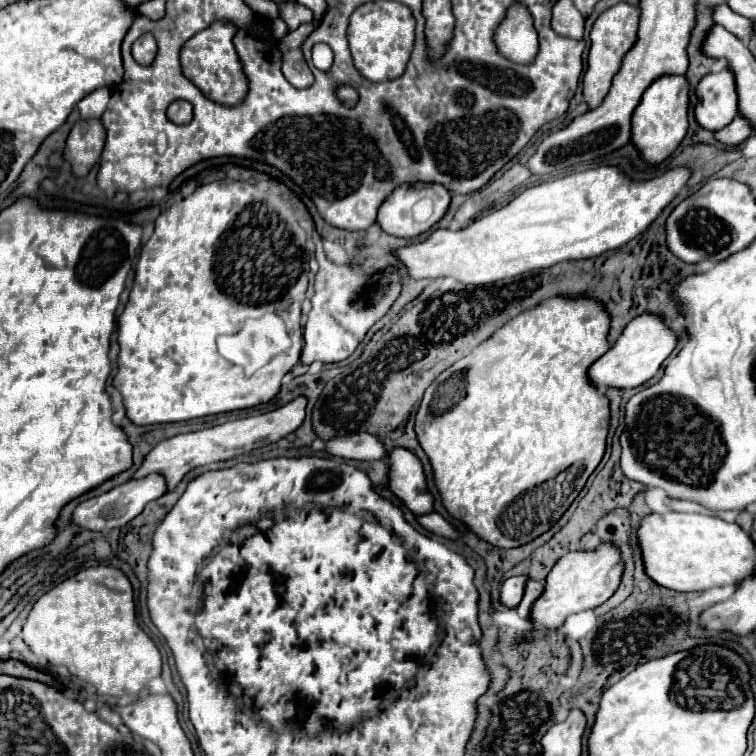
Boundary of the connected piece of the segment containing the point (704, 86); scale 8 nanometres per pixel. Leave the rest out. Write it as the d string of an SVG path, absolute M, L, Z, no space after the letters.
M722 69L718 73L706 75L698 89L698 105L696 105L696 121L710 131L720 131L726 127L736 115L736 79L732 79L732 71Z

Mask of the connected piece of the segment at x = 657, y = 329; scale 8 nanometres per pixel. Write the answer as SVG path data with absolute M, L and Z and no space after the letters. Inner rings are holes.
M642 313L636 319L632 319L618 341L610 347L608 353L604 353L588 371L590 381L600 389L606 391L608 387L618 387L618 389L632 389L640 387L648 379L652 379L664 359L674 351L678 343L676 331L668 325L668 321L662 315L652 315L652 313Z

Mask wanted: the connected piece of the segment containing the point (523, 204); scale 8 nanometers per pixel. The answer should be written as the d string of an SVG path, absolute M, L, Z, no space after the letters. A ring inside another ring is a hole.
M600 165L530 187L506 207L476 219L466 229L436 229L424 241L392 253L412 279L452 277L466 285L488 285L566 259L598 257L644 233L688 185L690 177L692 169L686 165L648 181L636 181L616 165Z

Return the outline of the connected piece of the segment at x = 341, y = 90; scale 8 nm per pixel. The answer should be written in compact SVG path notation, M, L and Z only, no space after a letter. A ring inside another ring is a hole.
M340 85L336 87L336 97L342 101L342 103L354 103L356 101L356 91L350 87L350 85Z

